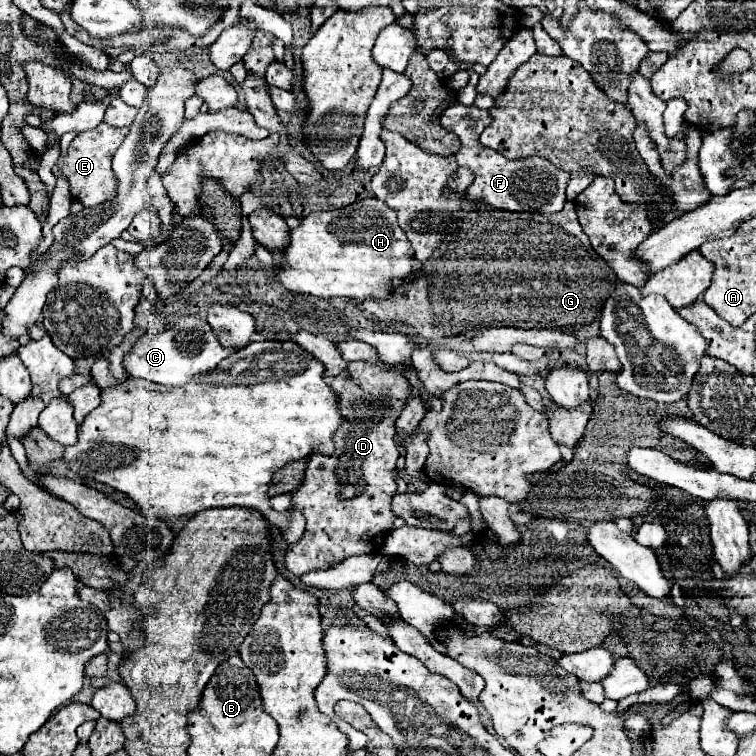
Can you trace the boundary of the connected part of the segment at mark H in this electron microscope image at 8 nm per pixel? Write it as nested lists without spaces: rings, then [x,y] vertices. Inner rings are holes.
[[[362,199],[350,207],[334,211],[316,211],[300,219],[300,225],[290,229],[290,243],[286,245],[284,261],[278,263],[276,281],[288,291],[306,293],[320,299],[346,297],[346,299],[386,299],[400,285],[412,277],[414,251],[406,233],[396,221],[396,213],[378,199]]]

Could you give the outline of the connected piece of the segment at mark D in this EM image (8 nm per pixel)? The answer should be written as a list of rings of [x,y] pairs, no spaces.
[[[352,361],[342,375],[334,377],[332,389],[338,395],[338,409],[346,423],[342,423],[342,427],[338,427],[334,433],[334,451],[330,455],[322,455],[320,451],[314,451],[314,455],[310,455],[304,481],[292,495],[292,507],[296,507],[306,517],[304,537],[298,543],[290,545],[286,553],[286,569],[294,575],[304,575],[312,569],[328,569],[352,555],[380,551],[380,543],[384,543],[384,535],[394,523],[390,497],[396,493],[394,473],[396,461],[400,457],[398,445],[394,443],[394,423],[402,413],[408,397],[420,395],[420,389],[412,387],[402,373],[366,361]]]

